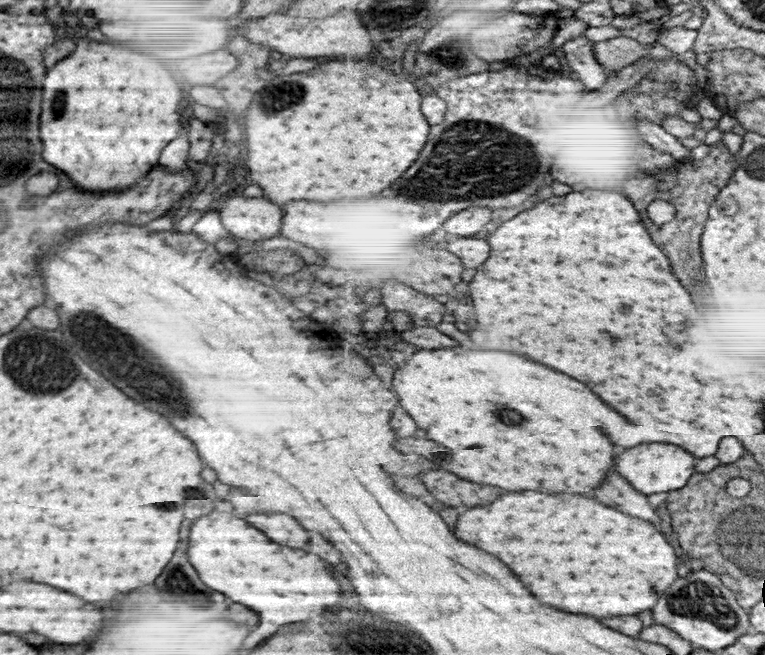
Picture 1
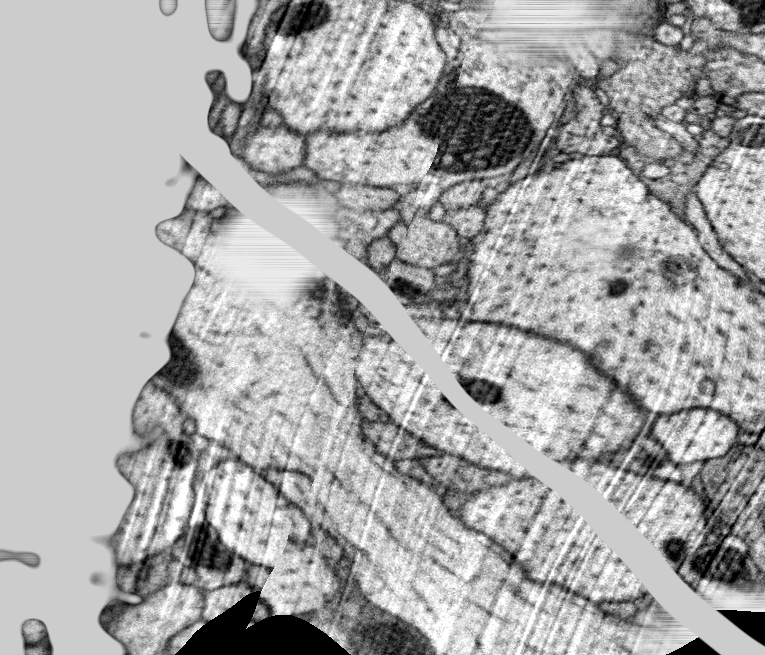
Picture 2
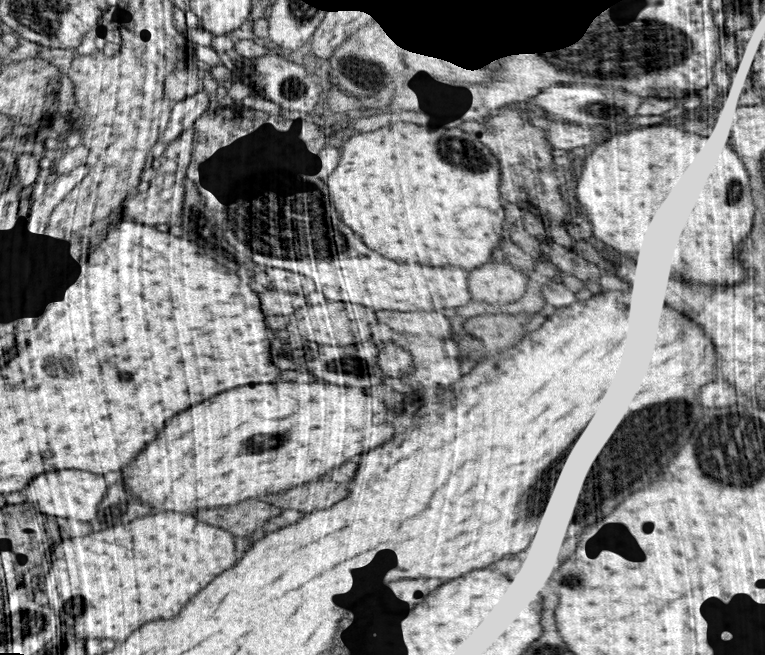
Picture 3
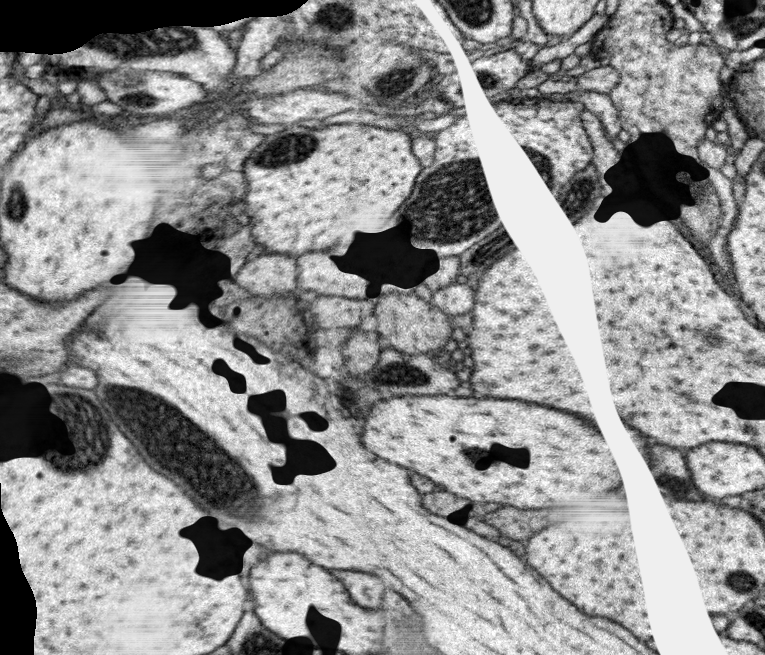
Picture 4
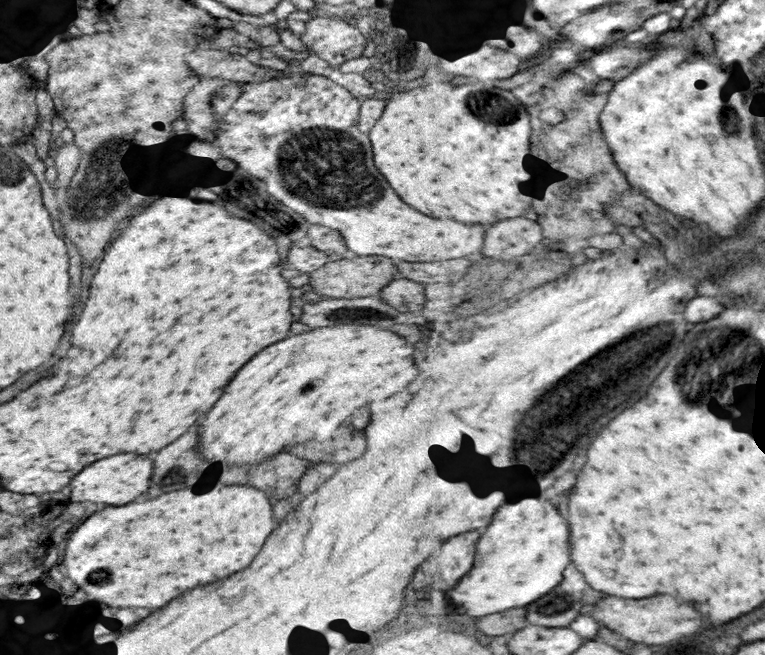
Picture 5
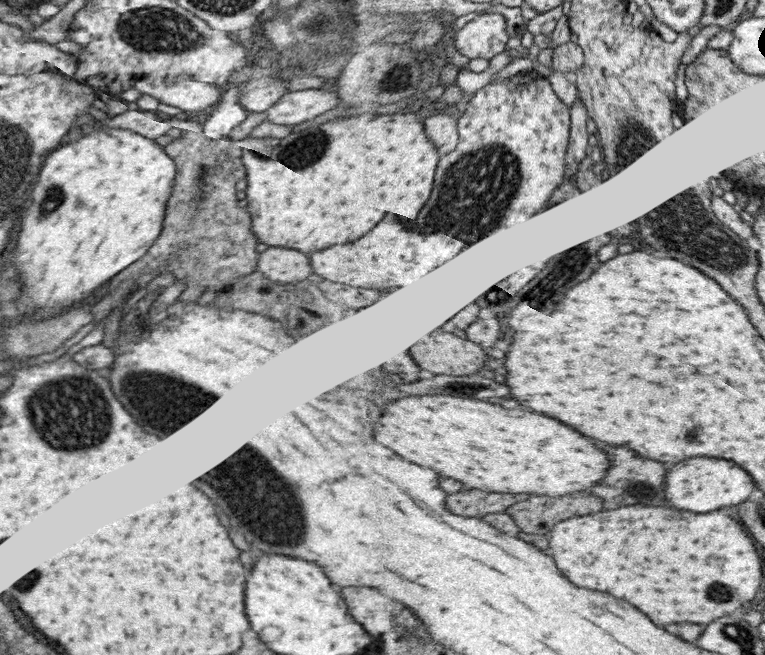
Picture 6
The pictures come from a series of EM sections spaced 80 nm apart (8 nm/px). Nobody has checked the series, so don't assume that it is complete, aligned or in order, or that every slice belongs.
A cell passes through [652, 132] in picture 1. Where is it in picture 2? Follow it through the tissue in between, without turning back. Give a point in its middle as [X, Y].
[676, 130]

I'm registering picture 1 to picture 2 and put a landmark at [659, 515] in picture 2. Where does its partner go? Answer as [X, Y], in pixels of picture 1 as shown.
[629, 548]

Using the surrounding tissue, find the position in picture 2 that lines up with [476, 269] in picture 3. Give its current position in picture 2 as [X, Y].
[301, 140]

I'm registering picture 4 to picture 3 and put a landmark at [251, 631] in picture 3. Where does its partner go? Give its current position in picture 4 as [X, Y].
[508, 634]

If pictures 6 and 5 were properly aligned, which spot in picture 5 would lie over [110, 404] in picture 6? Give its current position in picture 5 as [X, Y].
[672, 365]

